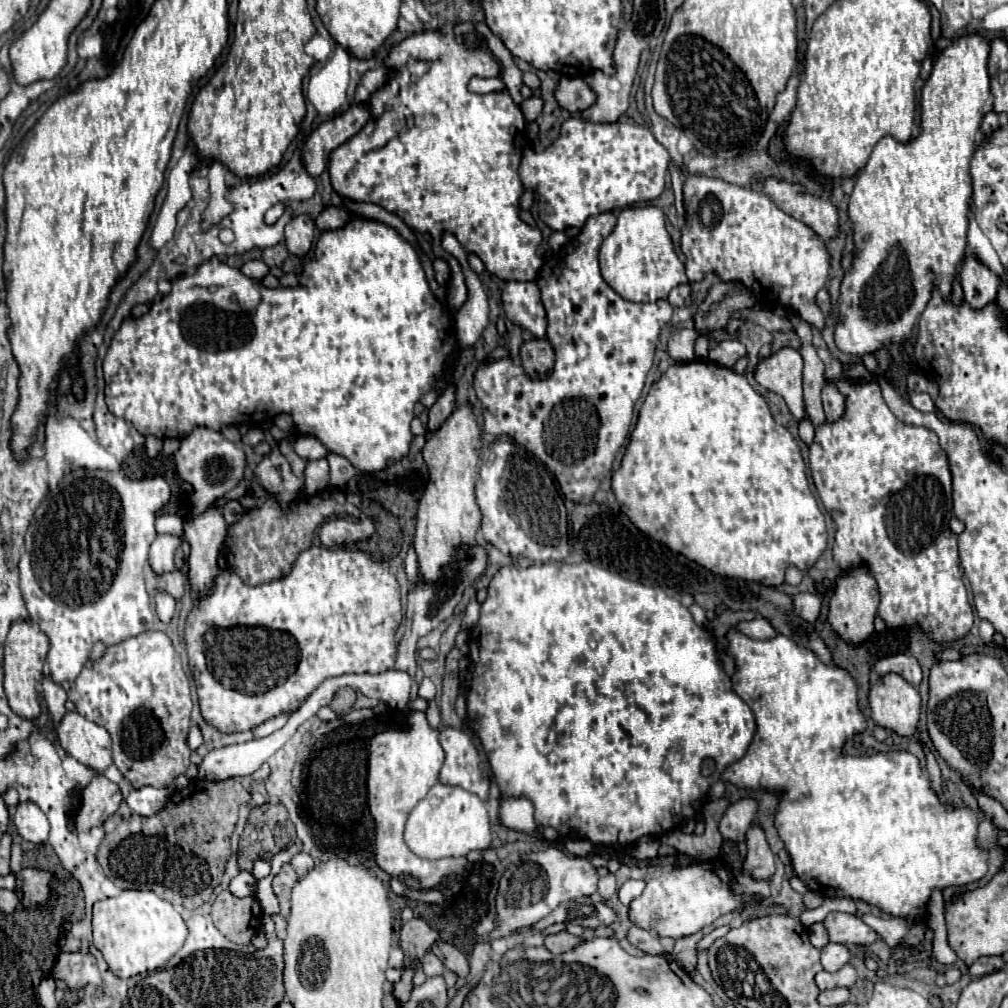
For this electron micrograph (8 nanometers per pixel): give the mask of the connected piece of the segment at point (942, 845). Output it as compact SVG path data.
M735 627L729 629L727 633L727 641L729 641L729 655L735 659L737 671L733 675L733 691L745 699L745 703L751 707L755 721L757 721L757 731L755 737L745 753L743 759L739 759L737 763L729 765L721 779L733 783L735 787L745 787L751 791L759 791L759 789L767 789L777 793L779 801L777 801L777 811L775 811L775 827L779 837L785 843L785 849L791 857L791 865L795 875L815 893L819 895L829 895L829 897L849 897L853 901L865 901L869 905L879 907L883 913L889 913L893 917L901 917L907 919L911 925L921 925L923 921L927 921L927 903L931 899L931 893L935 889L945 889L945 887L957 887L957 885L969 885L979 881L987 869L989 869L989 853L987 849L983 849L977 843L977 827L979 827L979 819L977 813L969 807L963 809L947 809L945 803L941 803L941 799L937 797L937 793L931 789L931 781L929 775L925 775L925 771L919 765L919 759L915 755L911 755L909 751L890 751L877 752L872 755L851 756L845 755L843 747L847 737L853 736L853 733L863 733L867 727L867 717L859 711L857 705L857 683L855 679L849 675L849 671L845 671L843 667L837 665L825 665L819 661L819 657L809 651L807 647L797 645L793 639L785 637L785 635L777 635L773 639L767 641L759 641L759 639L751 639L747 635L743 635L741 631L737 631Z

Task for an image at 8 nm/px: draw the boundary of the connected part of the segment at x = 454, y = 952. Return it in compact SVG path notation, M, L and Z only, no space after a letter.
M437 941L437 943L431 945L431 953L437 955L443 961L443 965L447 969L451 969L457 977L465 977L469 973L469 961L467 961L467 957L457 947L453 947L451 943Z

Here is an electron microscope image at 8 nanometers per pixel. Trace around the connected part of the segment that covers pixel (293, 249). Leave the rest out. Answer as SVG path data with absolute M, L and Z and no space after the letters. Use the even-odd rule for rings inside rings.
M295 215L285 227L285 243L291 255L305 255L311 249L315 223L309 215Z

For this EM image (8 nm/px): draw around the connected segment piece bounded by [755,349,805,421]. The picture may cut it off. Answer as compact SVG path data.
M781 349L767 357L755 373L755 379L773 393L783 395L795 419L805 417L803 405L803 359L795 349Z

